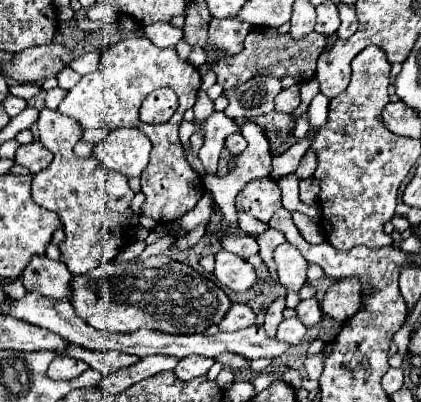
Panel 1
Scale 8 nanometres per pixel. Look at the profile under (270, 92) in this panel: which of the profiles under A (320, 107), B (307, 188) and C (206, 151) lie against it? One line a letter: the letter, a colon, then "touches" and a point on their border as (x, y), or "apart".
A: apart
B: apart
C: touches (228, 116)

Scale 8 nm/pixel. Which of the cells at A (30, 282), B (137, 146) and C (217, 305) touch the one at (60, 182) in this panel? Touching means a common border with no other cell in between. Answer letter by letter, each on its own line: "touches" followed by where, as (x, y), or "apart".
A: touches (66, 267)
B: touches (109, 169)
C: touches (92, 269)

